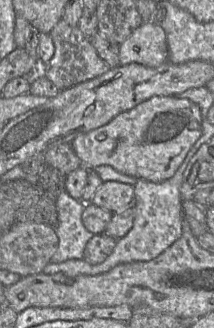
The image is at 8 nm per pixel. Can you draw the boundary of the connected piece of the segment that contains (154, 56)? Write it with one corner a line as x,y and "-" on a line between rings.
144,22
119,45
119,61
121,65
138,63
146,67
157,67
168,60
167,36
160,24

